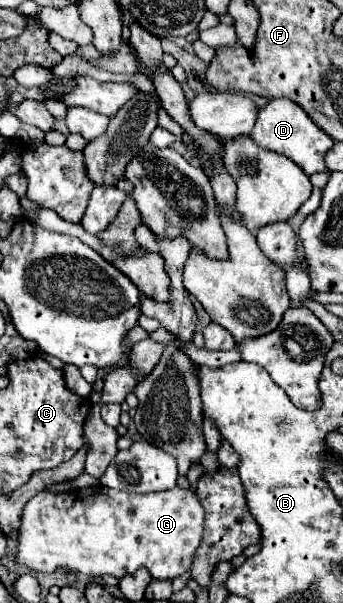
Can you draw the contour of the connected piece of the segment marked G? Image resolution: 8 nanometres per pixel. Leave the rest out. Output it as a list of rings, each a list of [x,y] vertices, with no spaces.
[[[85,488],[85,490],[71,490],[65,494],[49,494],[47,490],[39,492],[37,496],[33,496],[21,516],[21,528],[19,528],[19,546],[17,546],[17,560],[33,570],[39,572],[55,572],[55,570],[71,570],[71,572],[81,572],[87,576],[105,576],[111,574],[115,578],[123,578],[125,574],[133,574],[139,566],[145,566],[153,578],[175,578],[181,576],[183,572],[189,570],[191,562],[193,562],[193,552],[201,542],[201,530],[203,530],[203,506],[199,504],[197,496],[191,490],[183,490],[183,488],[173,488],[173,490],[163,490],[163,492],[151,492],[151,494],[129,494],[129,492],[119,492],[119,490],[111,490],[111,488]]]

